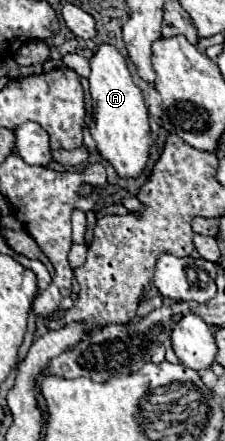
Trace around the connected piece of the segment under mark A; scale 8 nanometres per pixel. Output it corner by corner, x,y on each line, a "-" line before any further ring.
100,45
90,59
90,67
92,73
88,81
94,99
94,119
90,125
90,133
96,141
96,149
120,177
136,179
144,171
152,147
148,107
144,105
142,91
134,85
132,75
126,67
126,59
112,45

